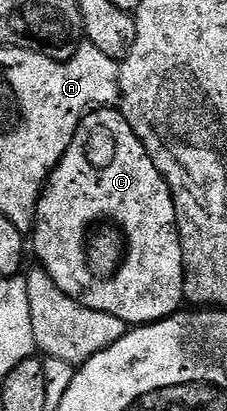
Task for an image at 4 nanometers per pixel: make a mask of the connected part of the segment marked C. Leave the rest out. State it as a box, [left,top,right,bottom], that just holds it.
[35,108,183,324]

